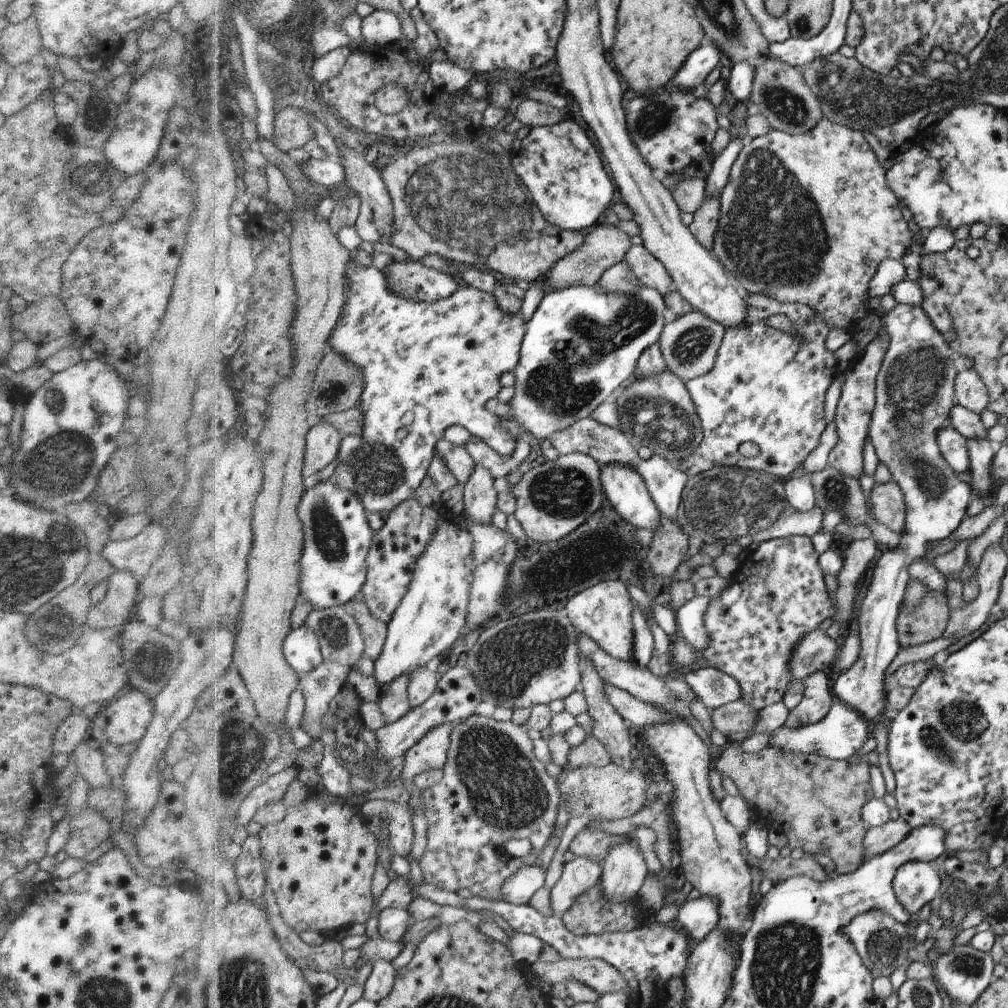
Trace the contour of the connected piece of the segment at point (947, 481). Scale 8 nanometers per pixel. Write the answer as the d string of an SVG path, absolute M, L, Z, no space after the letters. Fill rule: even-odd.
M898 304L883 317L890 336L890 346L883 355L882 368L876 377L875 394L879 405L872 411L868 438L879 462L886 464L891 480L896 481L905 496L905 528L898 534L896 548L884 549L877 560L871 583L860 606L858 623L861 650L851 668L840 674L831 686L835 699L840 700L874 724L889 730L884 708L884 678L888 666L900 652L897 636L897 616L901 612L906 588L913 578L908 572L912 562L923 559L930 544L948 538L964 518L970 498L968 484L960 482L958 474L941 453L937 433L950 427L950 412L957 400L954 394L958 370L950 360L950 345L921 306Z

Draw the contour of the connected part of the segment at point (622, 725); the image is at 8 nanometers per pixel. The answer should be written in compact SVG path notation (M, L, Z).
M588 660L584 672L581 673L580 687L583 689L584 696L586 696L586 704L588 704L587 713L592 720L590 730L592 735L596 737L596 740L600 740L602 746L606 748L606 752L610 754L611 762L628 770L633 766L632 762L636 755L634 747L630 743L630 732L628 731L630 725L612 708L612 704L606 700L604 684L605 682L602 678L596 674L592 661Z

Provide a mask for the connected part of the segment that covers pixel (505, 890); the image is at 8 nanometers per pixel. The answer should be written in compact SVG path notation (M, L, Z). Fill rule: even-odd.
M523 864L502 884L502 901L528 905L532 895L544 886L546 872L541 864Z

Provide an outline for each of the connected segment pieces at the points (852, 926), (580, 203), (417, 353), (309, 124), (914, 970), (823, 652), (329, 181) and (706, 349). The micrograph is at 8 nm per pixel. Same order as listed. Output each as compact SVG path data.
M870 910L870 912L860 914L845 928L845 932L853 941L862 962L872 972L874 978L879 976L890 978L895 970L906 965L906 956L910 950L910 938L908 938L906 930L908 928L904 924L900 924L882 910Z
M572 120L532 127L521 140L520 149L512 153L510 161L537 200L542 216L561 229L580 231L600 223L604 210L612 204L614 184L602 166L602 158L584 128Z
M353 260L347 272L350 278L350 287L347 288L347 305L343 312L343 317L335 328L335 332L331 337L331 347L338 354L346 356L346 360L352 360L354 364L358 364L364 372L366 379L366 386L364 386L364 394L359 407L364 410L364 422L366 422L365 434L360 436L344 436L342 442L342 450L338 460L338 468L336 468L336 484L340 484L342 488L348 488L352 492L358 494L358 498L364 502L366 510L369 513L383 513L389 515L393 513L401 504L413 498L414 494L422 487L422 482L430 474L430 468L434 464L434 458L437 455L437 444L444 439L444 434L450 426L460 424L474 436L474 438L481 438L486 442L494 452L498 454L510 456L516 448L516 439L498 420L498 413L492 414L485 407L484 404L488 402L489 398L495 397L502 384L500 384L500 376L506 372L512 372L517 367L520 359L521 344L524 342L526 336L526 323L522 312L517 314L508 314L504 312L498 305L498 301L494 294L482 292L474 286L462 285L459 286L458 292L449 299L439 300L438 302L416 302L415 300L405 299L403 296L398 296L390 290L385 271L378 268L374 263L370 266L364 266Z
M292 103L285 106L276 118L276 138L273 143L286 150L287 154L291 150L304 148L317 138L314 120L316 116L305 110L303 104Z
M969 944L956 946L952 952L942 954L936 962L930 964L920 961L911 961L907 965L907 978L938 980L942 984L943 990L951 1000L956 1000L960 1004L976 1004L977 997L988 988L988 985L994 980L992 974L994 962L992 956L987 952L980 952L972 948Z
M814 630L802 640L798 640L798 646L794 648L794 656L790 656L790 674L794 679L805 679L810 674L823 671L830 666L838 656L838 644L832 638L826 636L822 630Z
M335 157L323 160L310 158L308 164L301 166L301 171L312 183L323 184L329 190L346 182L344 165L339 158Z
M693 311L665 324L659 344L667 368L685 383L690 379L708 374L714 366L725 330L720 322L712 320L704 313Z

